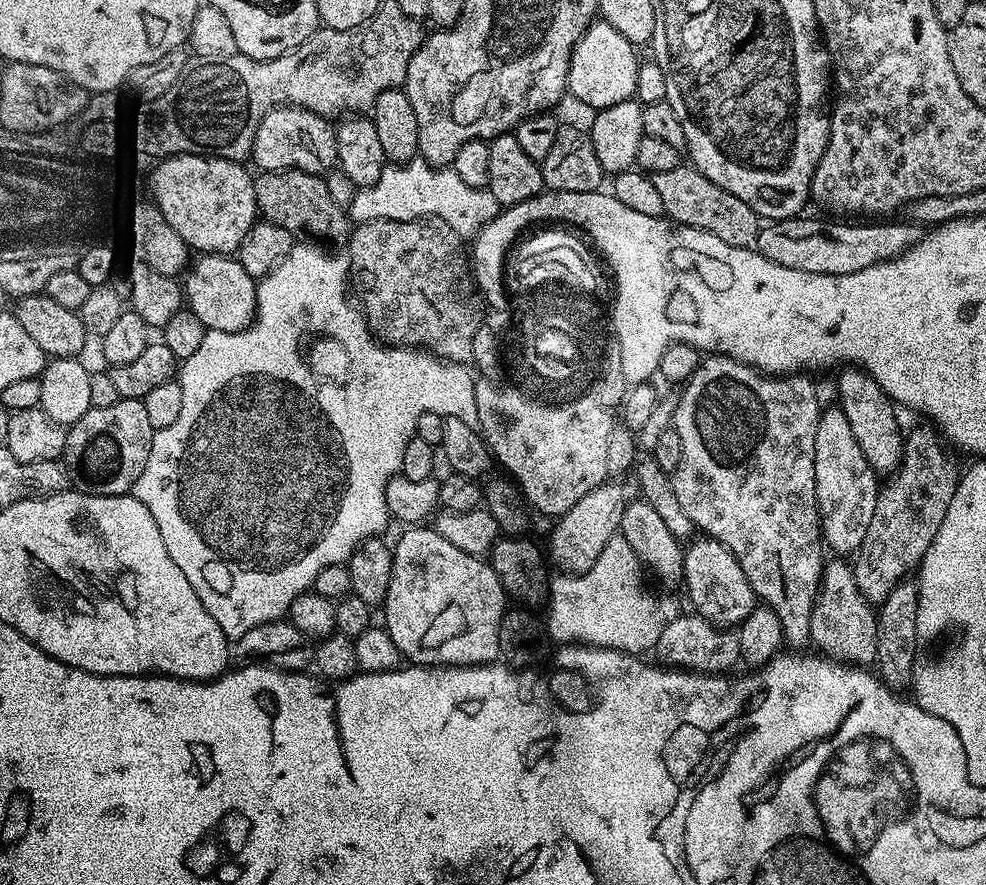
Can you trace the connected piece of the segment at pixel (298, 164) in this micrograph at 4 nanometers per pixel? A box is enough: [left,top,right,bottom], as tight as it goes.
[250,108,337,176]

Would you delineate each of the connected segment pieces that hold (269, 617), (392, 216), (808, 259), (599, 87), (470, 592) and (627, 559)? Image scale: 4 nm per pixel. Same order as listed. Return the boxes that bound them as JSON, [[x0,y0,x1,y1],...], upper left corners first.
[[131,242,479,641],[350,158,502,238],[754,215,921,274],[568,19,638,110],[382,526,506,666],[548,533,667,655]]

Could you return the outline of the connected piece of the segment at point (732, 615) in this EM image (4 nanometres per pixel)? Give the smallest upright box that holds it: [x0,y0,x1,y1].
[683,535,758,629]

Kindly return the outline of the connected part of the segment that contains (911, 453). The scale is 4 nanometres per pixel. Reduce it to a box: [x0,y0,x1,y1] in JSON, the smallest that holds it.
[852,423,962,606]

